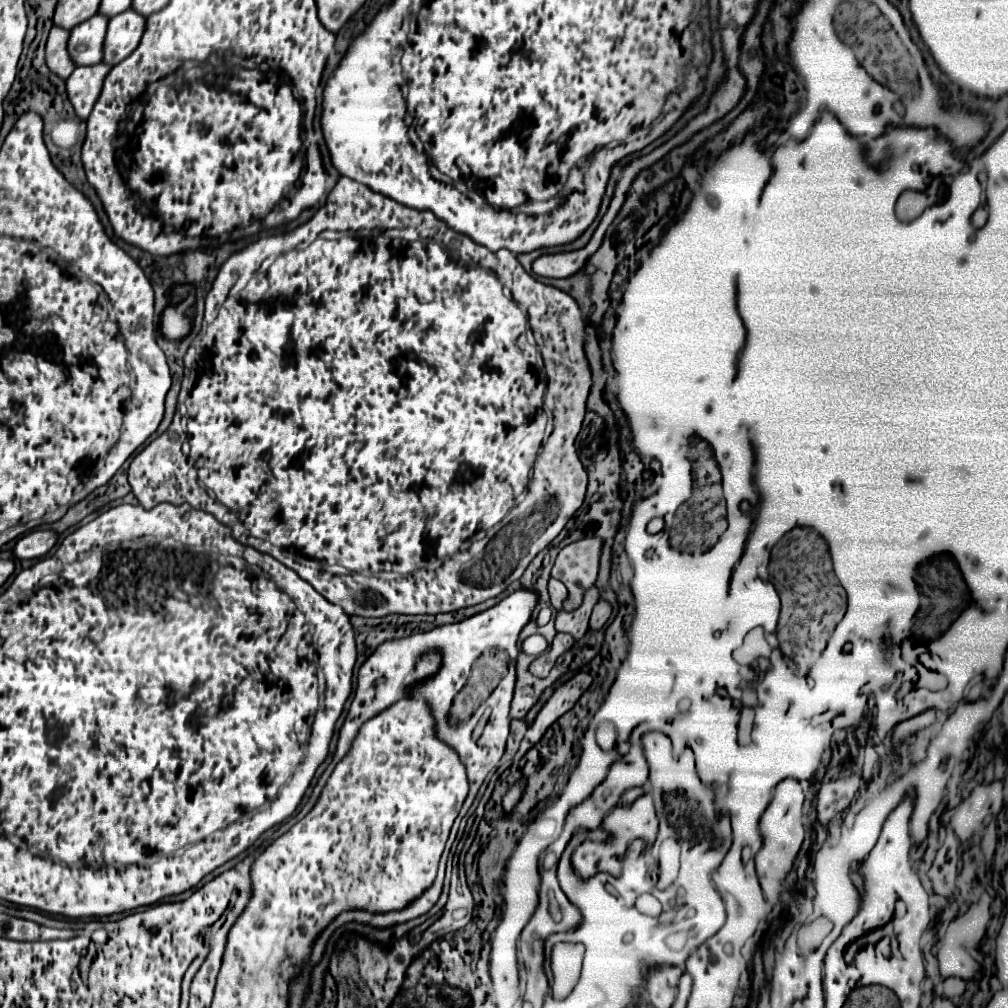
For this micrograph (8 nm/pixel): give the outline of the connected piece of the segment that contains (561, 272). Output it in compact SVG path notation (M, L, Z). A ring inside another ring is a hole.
M610 214L606 216L606 220L598 226L598 230L594 232L592 240L588 242L586 248L582 250L574 250L574 252L558 252L558 254L548 254L548 256L540 256L532 270L534 274L538 276L544 276L544 278L568 278L568 276L574 276L586 262L592 254L596 254L596 250L600 248L602 240L604 240L604 234L610 226Z

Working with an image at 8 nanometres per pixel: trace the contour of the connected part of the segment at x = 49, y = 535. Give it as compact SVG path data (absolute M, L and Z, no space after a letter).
M34 530L18 540L18 544L14 546L14 554L18 558L28 558L28 560L40 558L52 550L56 540L58 534L54 530Z

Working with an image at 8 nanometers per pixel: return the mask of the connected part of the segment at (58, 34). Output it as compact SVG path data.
M54 26L50 30L48 44L46 44L46 64L54 74L58 74L64 80L76 68L76 64L72 62L72 58L68 54L68 38L70 38L68 30Z

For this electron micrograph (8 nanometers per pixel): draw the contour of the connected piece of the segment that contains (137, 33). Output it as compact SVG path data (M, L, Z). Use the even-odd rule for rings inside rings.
M132 8L118 16L112 16L104 42L104 62L114 66L122 62L126 56L130 56L138 48L144 28L146 18Z

